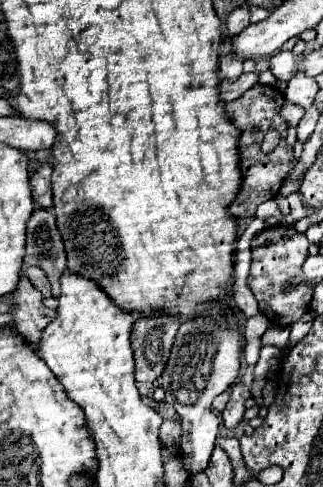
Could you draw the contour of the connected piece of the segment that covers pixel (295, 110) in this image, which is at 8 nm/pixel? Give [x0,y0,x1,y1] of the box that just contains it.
[280,101,304,127]

